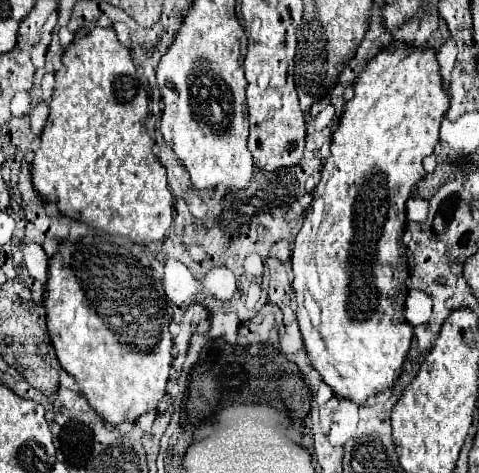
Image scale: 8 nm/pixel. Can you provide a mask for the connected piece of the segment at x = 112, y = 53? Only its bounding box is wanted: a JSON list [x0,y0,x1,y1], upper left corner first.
[32,26,174,246]

